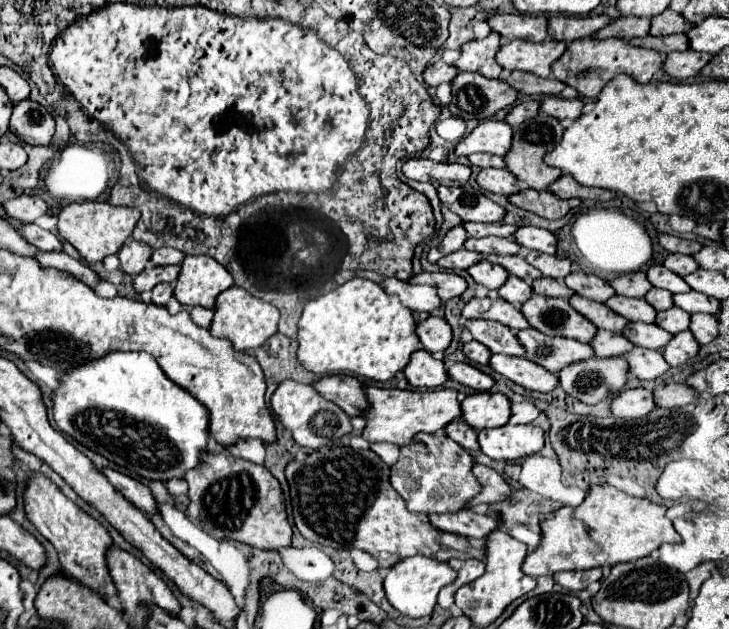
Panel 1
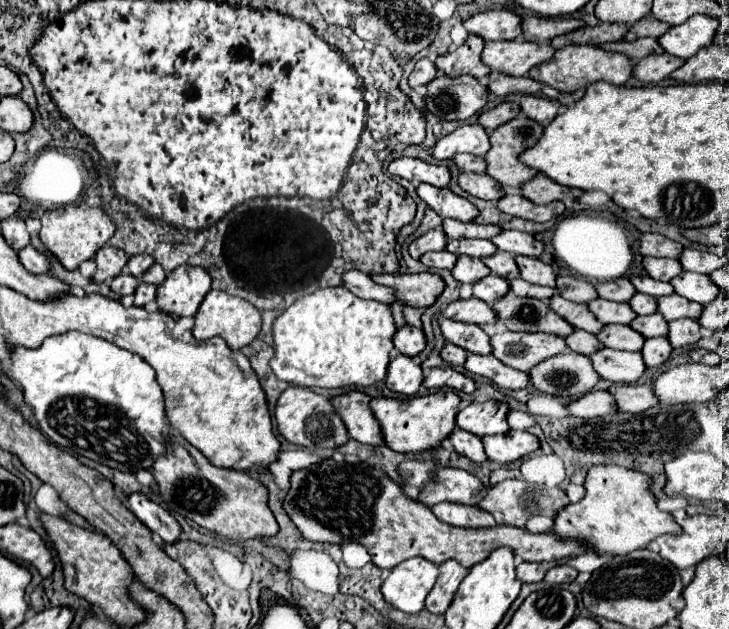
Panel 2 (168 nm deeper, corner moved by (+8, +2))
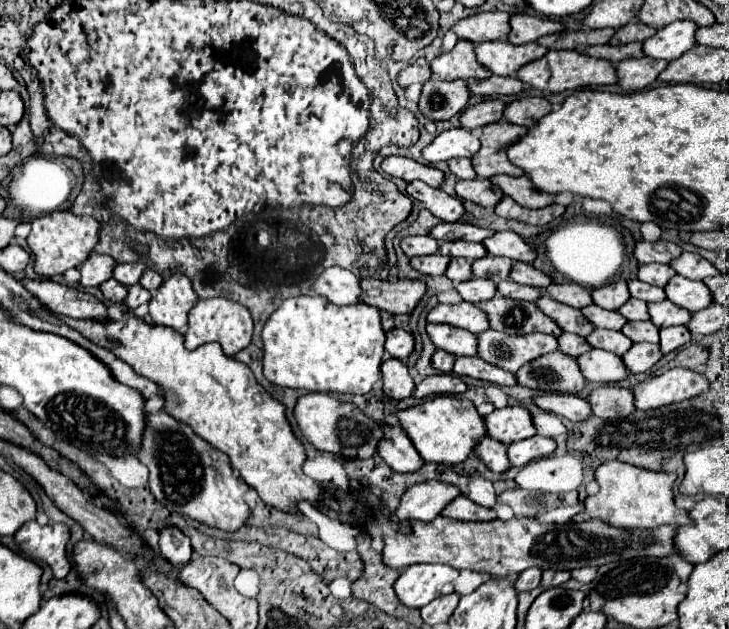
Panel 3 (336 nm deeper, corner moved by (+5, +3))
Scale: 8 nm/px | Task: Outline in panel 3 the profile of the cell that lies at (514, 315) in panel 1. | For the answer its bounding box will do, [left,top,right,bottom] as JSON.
[427,303,489,333]

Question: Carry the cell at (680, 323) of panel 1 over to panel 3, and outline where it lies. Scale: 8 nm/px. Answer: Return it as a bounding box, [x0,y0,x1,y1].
[621,321,659,343]

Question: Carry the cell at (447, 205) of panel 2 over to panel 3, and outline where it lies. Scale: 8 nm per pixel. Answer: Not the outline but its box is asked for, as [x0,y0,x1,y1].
[407,181,465,221]

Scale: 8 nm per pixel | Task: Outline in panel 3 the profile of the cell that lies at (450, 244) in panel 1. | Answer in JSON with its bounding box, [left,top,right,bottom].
[401,235,439,257]

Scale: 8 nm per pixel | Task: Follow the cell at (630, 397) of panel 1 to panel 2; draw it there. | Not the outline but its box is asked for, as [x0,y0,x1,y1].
[564,392,616,418]

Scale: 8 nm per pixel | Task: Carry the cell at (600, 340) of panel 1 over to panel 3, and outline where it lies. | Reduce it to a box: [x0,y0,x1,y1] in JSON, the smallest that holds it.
[559,333,593,357]

